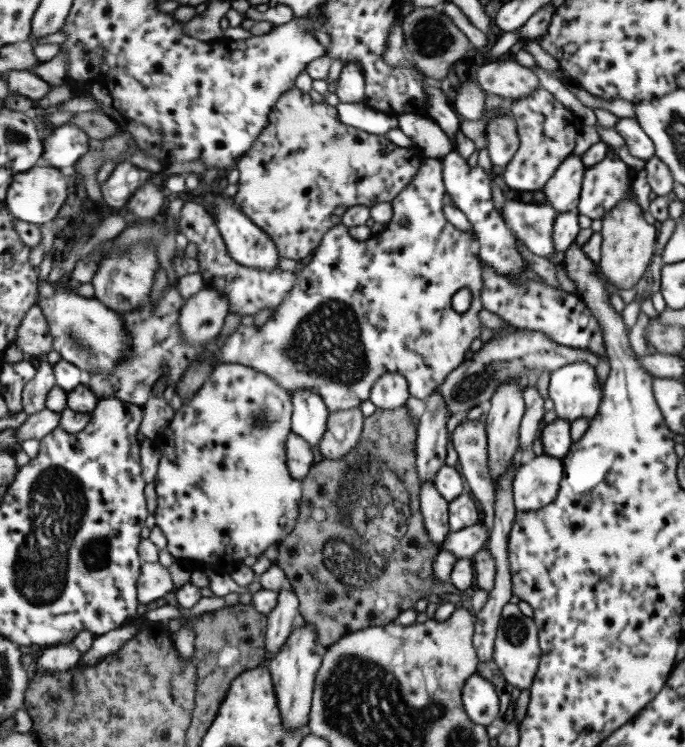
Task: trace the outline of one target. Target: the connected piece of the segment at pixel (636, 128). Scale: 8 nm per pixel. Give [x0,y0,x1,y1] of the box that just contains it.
[614,118,655,163]

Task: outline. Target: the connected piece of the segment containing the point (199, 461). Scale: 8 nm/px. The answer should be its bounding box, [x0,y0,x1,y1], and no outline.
[155,362,304,562]

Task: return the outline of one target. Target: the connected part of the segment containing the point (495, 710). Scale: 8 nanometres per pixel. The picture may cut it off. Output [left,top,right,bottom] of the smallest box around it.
[464,672,504,727]

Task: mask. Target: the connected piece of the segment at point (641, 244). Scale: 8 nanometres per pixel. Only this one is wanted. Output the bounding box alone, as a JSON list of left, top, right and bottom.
[599,198,658,288]

